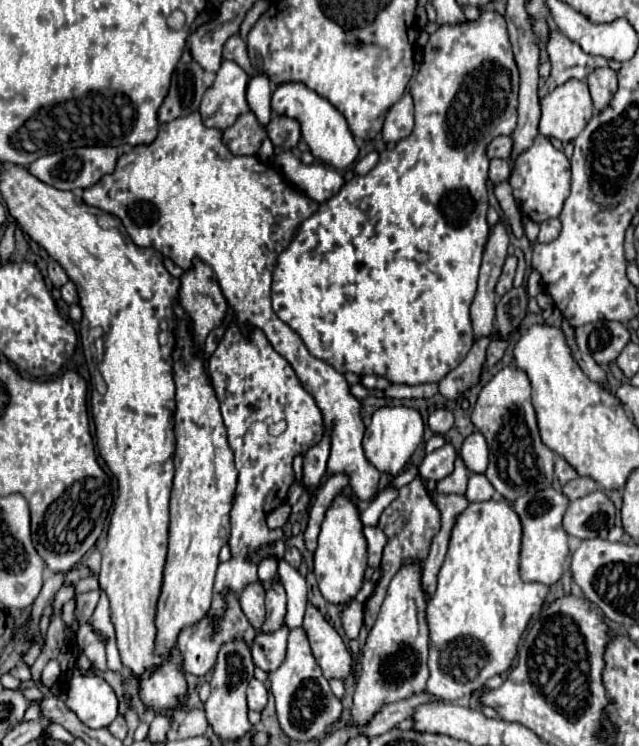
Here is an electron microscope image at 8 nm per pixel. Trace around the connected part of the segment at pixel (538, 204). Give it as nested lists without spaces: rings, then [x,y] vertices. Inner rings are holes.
[[[537,134],[533,144],[513,160],[513,170],[509,176],[509,184],[513,188],[513,196],[519,210],[537,224],[549,218],[557,218],[561,214],[563,202],[569,196],[569,180],[571,180],[571,166],[567,156],[561,150],[555,150],[549,138],[541,134]]]

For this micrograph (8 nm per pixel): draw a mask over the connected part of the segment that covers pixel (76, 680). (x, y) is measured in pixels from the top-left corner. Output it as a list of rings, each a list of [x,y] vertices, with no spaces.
[[[95,674],[73,676],[63,692],[69,710],[89,728],[105,728],[119,714],[119,700],[113,688]]]

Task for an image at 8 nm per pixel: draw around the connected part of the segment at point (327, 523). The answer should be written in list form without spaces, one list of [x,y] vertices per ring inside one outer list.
[[[337,496],[325,514],[319,532],[319,546],[315,550],[317,584],[329,604],[347,604],[363,586],[363,572],[367,568],[367,542],[361,528],[363,524],[353,502],[349,498]]]

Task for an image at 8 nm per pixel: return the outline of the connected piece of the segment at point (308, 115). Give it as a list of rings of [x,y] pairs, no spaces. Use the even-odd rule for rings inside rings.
[[[283,84],[273,92],[271,98],[273,112],[279,112],[279,116],[291,116],[293,120],[299,120],[301,124],[301,136],[309,144],[311,154],[321,160],[327,166],[333,166],[337,170],[345,170],[351,166],[359,154],[353,134],[347,126],[347,120],[343,114],[333,108],[325,98],[321,98],[317,92],[309,90],[305,84]]]

